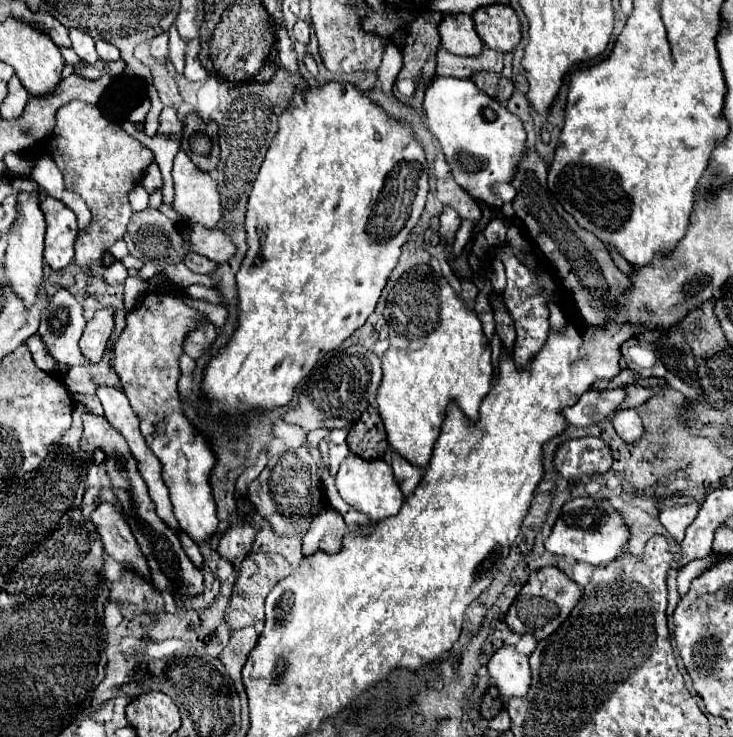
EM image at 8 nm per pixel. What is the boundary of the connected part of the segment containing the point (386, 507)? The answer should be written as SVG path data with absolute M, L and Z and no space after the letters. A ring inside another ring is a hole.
M349 453L343 459L343 465L339 467L337 489L349 505L353 505L357 511L365 513L371 521L393 517L399 513L399 509L403 505L403 493L401 493L399 483L395 481L395 477L391 473L391 465L385 459L381 459L381 461L359 461L359 457Z

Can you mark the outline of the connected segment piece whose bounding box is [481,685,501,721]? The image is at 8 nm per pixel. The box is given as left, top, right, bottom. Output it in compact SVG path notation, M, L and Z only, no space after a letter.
M493 685L493 687L489 687L489 691L485 693L485 697L483 697L483 705L481 705L481 715L489 721L489 719L493 719L497 713L499 713L499 709L495 707L495 695L501 695L499 693L499 689Z

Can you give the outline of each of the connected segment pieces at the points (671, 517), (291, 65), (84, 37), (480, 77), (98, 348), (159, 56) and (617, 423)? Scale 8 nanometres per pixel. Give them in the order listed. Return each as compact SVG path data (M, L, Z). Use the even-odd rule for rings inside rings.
M685 503L685 505L663 509L659 517L661 517L661 523L667 527L667 531L671 531L677 541L683 541L685 529L691 525L697 511L699 511L699 503L691 503L691 505Z
M279 25L279 29L277 29L277 49L279 49L279 63L283 65L283 69L289 69L291 73L297 73L299 65L297 65L295 47L293 47L293 41L289 39L287 29L283 25Z
M69 29L69 37L71 37L71 47L73 51L87 63L97 61L97 51L95 51L95 43L93 37L79 31L79 29Z
M483 71L483 73L475 73L471 79L475 81L475 85L479 89L483 89L487 95L495 97L501 103L505 103L511 97L511 93L513 93L511 79L503 77L501 73L487 73L487 71Z
M101 307L95 311L95 315L91 317L91 321L87 323L83 337L79 341L81 353L91 361L97 363L101 361L103 353L105 353L105 345L107 339L113 333L113 309L111 307Z
M161 33L151 41L151 53L158 61L165 61L168 57L167 43L169 43L169 35Z
M619 409L619 411L615 411L611 423L613 423L615 431L619 433L619 437L623 437L623 441L627 441L627 443L635 443L643 435L641 417L637 415L635 409Z

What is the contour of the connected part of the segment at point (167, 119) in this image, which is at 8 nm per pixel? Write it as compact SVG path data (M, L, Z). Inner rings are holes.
M165 107L163 113L161 113L161 125L159 125L157 133L161 133L161 135L181 135L181 129L183 129L183 123L177 117L177 113L171 107Z

